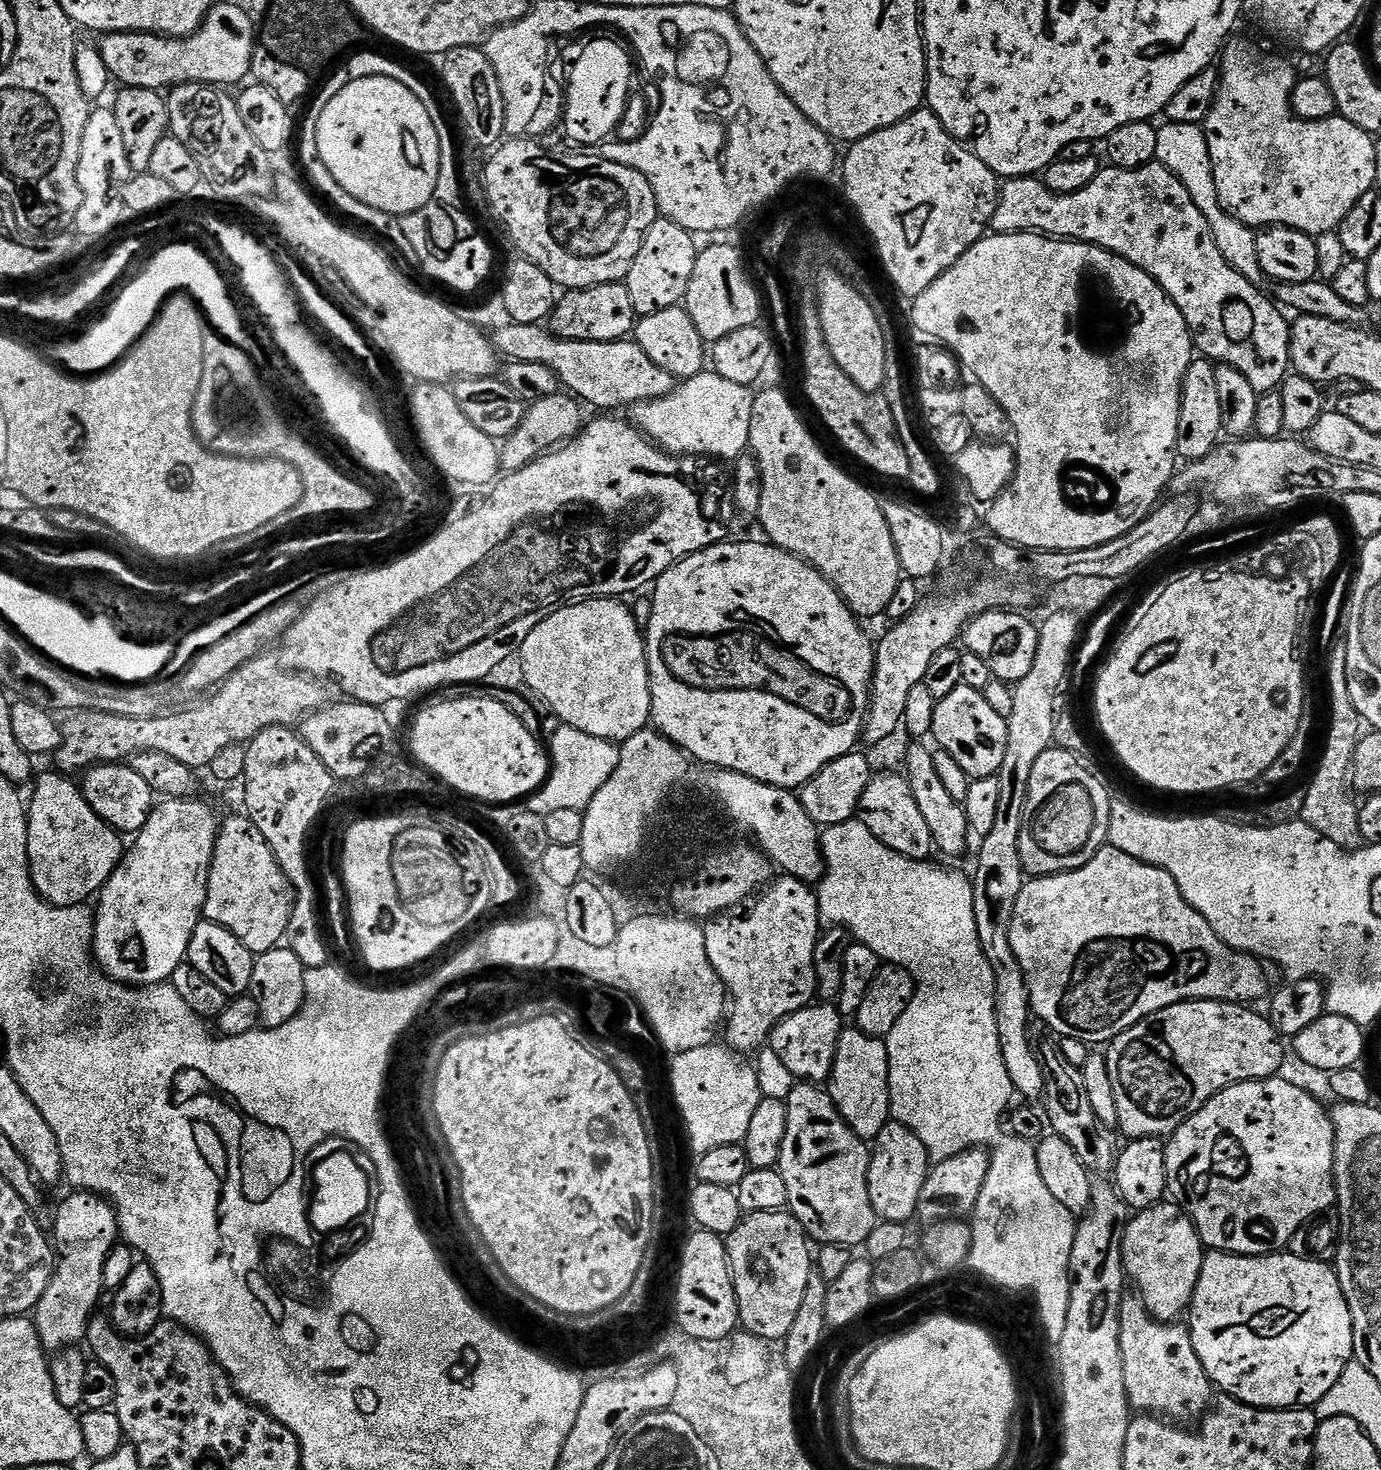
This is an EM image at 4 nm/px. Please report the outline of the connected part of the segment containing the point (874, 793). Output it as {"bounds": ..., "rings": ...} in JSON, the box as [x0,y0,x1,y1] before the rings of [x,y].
{"bounds":[858,772,933,862],"rings":[[[884,772],[881,776],[880,773],[873,775],[866,786],[866,794],[862,794],[858,819],[870,830],[870,834],[874,834],[874,838],[908,860],[924,862],[931,857],[928,855],[933,855],[930,826],[926,826],[918,810],[918,802],[914,802],[914,794],[910,794],[908,779],[903,774],[896,773],[895,776],[892,772]]]}

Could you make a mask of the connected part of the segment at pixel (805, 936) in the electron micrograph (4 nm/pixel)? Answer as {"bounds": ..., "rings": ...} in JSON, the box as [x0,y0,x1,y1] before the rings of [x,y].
{"bounds":[703,874,822,1054],"rings":[[[780,874],[775,877],[751,901],[752,909],[745,916],[732,916],[736,914],[721,914],[715,918],[709,919],[703,925],[704,937],[706,938],[706,954],[710,958],[710,966],[714,966],[714,970],[718,974],[718,978],[724,984],[724,991],[730,997],[730,1011],[726,1016],[726,1036],[728,1032],[727,1047],[736,1054],[742,1052],[755,1053],[769,1043],[772,1031],[779,1026],[790,1014],[794,1014],[798,1010],[809,1007],[817,999],[816,975],[814,974],[814,946],[822,935],[822,921],[820,919],[820,901],[817,893],[814,891],[813,885],[805,884],[803,880],[794,878],[787,874]]]}

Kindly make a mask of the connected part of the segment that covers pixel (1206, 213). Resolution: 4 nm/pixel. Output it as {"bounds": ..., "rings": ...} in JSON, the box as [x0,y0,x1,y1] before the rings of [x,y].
{"bounds":[1156,123,1261,278],"rings":[[[1161,123],[1156,129],[1158,134],[1158,150],[1156,160],[1166,170],[1170,170],[1190,190],[1190,198],[1194,198],[1194,206],[1202,210],[1202,218],[1210,226],[1214,234],[1214,242],[1218,250],[1222,252],[1222,258],[1234,266],[1238,274],[1249,278],[1256,278],[1261,275],[1260,263],[1258,262],[1258,250],[1256,246],[1256,232],[1248,225],[1238,222],[1233,216],[1226,214],[1218,202],[1218,192],[1214,186],[1214,174],[1210,154],[1206,146],[1204,130],[1198,124],[1170,124]]]}

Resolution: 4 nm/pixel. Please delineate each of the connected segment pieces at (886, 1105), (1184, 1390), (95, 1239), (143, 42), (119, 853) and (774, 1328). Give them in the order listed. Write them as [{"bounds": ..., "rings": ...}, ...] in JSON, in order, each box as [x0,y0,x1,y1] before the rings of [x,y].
[{"bounds":[826,1026,892,1142],"rings":[[[855,1026],[845,1027],[840,1034],[838,1042],[838,1050],[834,1054],[834,1066],[832,1074],[826,1081],[826,1091],[837,1107],[838,1114],[846,1122],[846,1126],[850,1128],[865,1142],[875,1141],[878,1134],[882,1134],[882,1130],[890,1122],[890,1113],[892,1111],[892,1103],[890,1102],[890,1090],[888,1089],[888,1045],[881,1037],[868,1036]]]},{"bounds":[1120,1294,1214,1426],"rings":[[[1135,1294],[1125,1295],[1120,1301],[1120,1353],[1122,1378],[1126,1382],[1128,1402],[1137,1413],[1167,1418],[1169,1421],[1188,1426],[1191,1425],[1191,1420],[1199,1421],[1213,1403],[1214,1385],[1209,1380],[1206,1370],[1202,1370],[1202,1362],[1198,1362],[1198,1356],[1194,1354],[1194,1346],[1187,1327],[1180,1322],[1155,1320],[1144,1308],[1140,1297]]]},{"bounds":[34,1190,120,1354],"rings":[[[79,1190],[71,1194],[73,1196],[66,1197],[56,1208],[52,1232],[50,1228],[54,1241],[54,1271],[46,1294],[42,1294],[34,1309],[36,1333],[45,1350],[52,1354],[79,1345],[85,1339],[88,1321],[97,1311],[96,1303],[106,1292],[102,1266],[106,1266],[106,1258],[120,1236],[116,1210],[105,1197]]]},{"bounds":[98,2,258,90],"rings":[[[217,2],[200,29],[189,36],[158,36],[145,32],[109,32],[98,40],[100,57],[117,85],[146,90],[171,90],[177,84],[229,86],[248,80],[252,53],[258,48],[258,28],[236,4]]]},{"bounds":[27,771,126,908],"rings":[[[59,771],[44,772],[35,777],[36,789],[32,792],[32,804],[27,805],[28,813],[28,870],[32,875],[33,885],[38,886],[41,899],[53,908],[74,908],[91,901],[103,888],[104,883],[114,874],[120,859],[126,851],[121,833],[115,832],[109,824],[102,822],[98,814],[86,802],[83,791],[75,779],[61,774]]]},{"bounds":[726,1210,814,1342],"rings":[[[788,1210],[782,1212],[753,1212],[741,1219],[740,1225],[727,1236],[726,1243],[728,1245],[728,1268],[732,1271],[732,1285],[736,1291],[736,1305],[740,1311],[739,1323],[742,1325],[743,1331],[750,1333],[750,1335],[756,1335],[758,1339],[765,1342],[783,1341],[784,1336],[790,1334],[790,1325],[794,1323],[794,1317],[798,1315],[798,1309],[802,1306],[802,1297],[806,1295],[806,1286],[810,1282],[810,1274],[814,1270],[814,1252],[813,1249],[808,1249],[808,1246],[810,1246],[809,1236],[799,1221]]]}]

